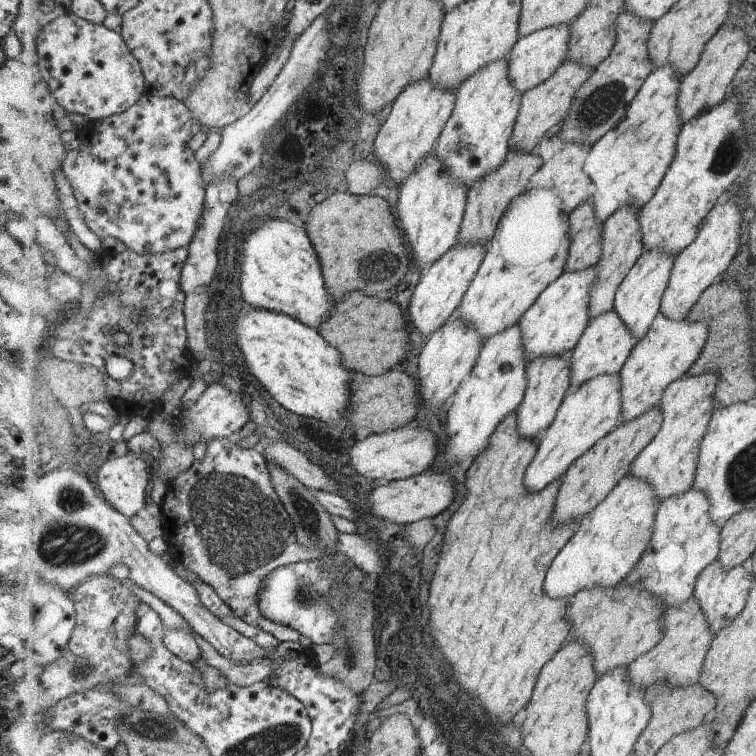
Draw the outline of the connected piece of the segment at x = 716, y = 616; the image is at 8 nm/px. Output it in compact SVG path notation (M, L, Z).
M717 560L713 562L701 575L696 583L694 596L703 607L707 615L708 624L711 626L712 634L719 635L721 630L728 628L742 613L747 606L747 598L751 595L751 580L743 565L732 570L725 571Z

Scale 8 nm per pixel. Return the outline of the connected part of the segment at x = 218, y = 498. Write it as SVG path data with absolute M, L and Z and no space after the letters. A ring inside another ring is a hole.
M217 438L207 444L207 450L204 458L201 461L195 461L191 464L190 468L184 472L179 473L173 480L168 484L168 490L161 504L161 520L163 523L164 534L163 537L166 538L168 545L170 546L169 553L174 555L179 559L179 561L191 572L194 573L205 582L210 585L214 591L217 593L218 597L230 608L234 613L235 617L241 619L251 625L261 629L262 631L273 635L279 642L283 641L293 641L298 642L301 640L301 634L299 631L294 630L292 627L279 625L278 623L269 621L260 612L260 590L263 588L263 580L270 574L273 570L279 569L281 567L287 567L288 565L293 565L296 563L301 563L304 561L310 561L315 559L318 551L311 550L307 546L301 546L299 544L299 538L294 532L293 518L286 512L285 504L281 501L281 496L278 496L276 489L274 488L274 483L272 482L272 473L269 471L268 462L264 458L263 453L259 447L255 447L250 450L244 450L239 448L234 442L233 438Z

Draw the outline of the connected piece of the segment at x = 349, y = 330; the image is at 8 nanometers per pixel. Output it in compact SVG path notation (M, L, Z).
M355 291L343 301L335 302L332 316L318 331L340 351L343 364L349 371L379 377L396 370L407 354L407 346L413 345L414 334L407 331L407 323L410 325L395 302L385 300L383 296L373 297Z

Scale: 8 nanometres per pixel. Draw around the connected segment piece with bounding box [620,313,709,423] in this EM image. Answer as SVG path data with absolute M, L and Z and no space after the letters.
M662 313L657 316L652 330L632 351L621 374L623 418L621 423L631 423L660 405L668 387L680 377L691 372L708 343L708 322L675 321Z

